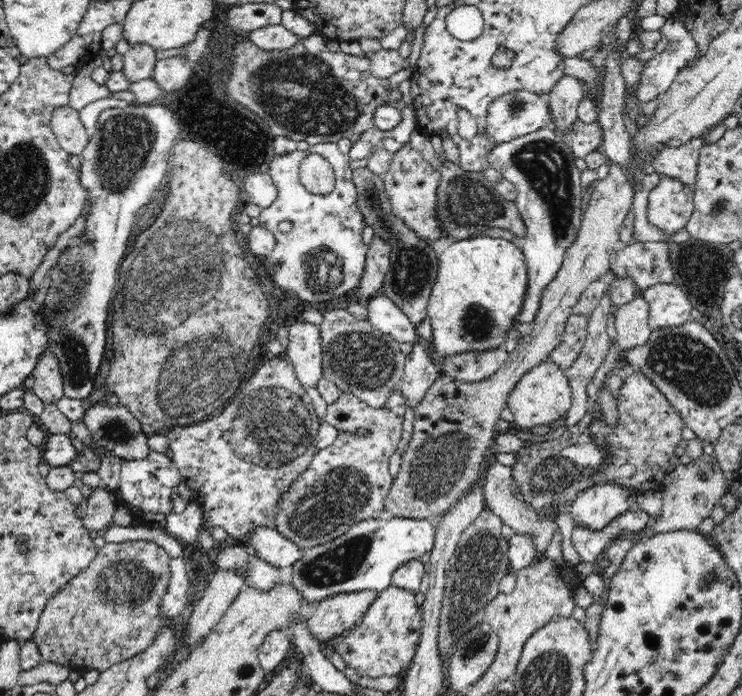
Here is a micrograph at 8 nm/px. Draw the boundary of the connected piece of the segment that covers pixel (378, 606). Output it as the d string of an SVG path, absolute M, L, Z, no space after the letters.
M390 584L377 594L360 622L334 642L332 648L361 677L394 676L406 670L412 662L420 642L420 632L422 613L415 592Z

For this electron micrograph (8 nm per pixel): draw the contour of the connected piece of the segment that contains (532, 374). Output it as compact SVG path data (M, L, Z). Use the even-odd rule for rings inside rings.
M552 361L537 365L533 370L522 376L519 384L508 396L508 405L514 416L514 429L524 434L534 426L553 424L558 418L567 414L572 403L572 388L568 377Z

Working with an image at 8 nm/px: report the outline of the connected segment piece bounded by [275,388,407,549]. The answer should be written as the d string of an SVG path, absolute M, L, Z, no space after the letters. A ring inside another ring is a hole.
M399 388L390 394L388 402L386 402L386 406L382 408L374 408L370 406L370 404L367 404L364 400L361 400L360 398L357 398L349 393L342 394L342 396L340 396L334 403L328 405L327 412L323 420L338 429L338 436L328 448L322 448L322 450L318 449L318 452L316 452L315 456L313 457L309 468L300 477L296 478L296 480L294 480L294 482L288 486L288 490L286 490L286 492L280 496L280 502L278 504L280 510L278 510L278 514L276 514L275 528L278 529L278 532L282 534L283 537L290 539L292 543L298 545L300 548L311 549L319 544L324 544L338 538L356 523L362 522L363 520L372 519L372 514L374 514L374 512L380 512L383 510L385 498L388 496L393 481L393 478L389 472L390 458L394 452L396 452L398 442L400 442L402 422L404 422L406 407L407 401ZM358 428L362 428L362 430L364 430L364 434L362 434L362 436L358 434Z

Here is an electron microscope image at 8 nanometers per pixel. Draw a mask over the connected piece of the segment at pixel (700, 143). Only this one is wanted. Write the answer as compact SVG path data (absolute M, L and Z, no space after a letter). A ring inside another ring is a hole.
M700 137L677 147L664 147L651 160L651 165L663 178L678 179L693 190L696 184L699 154L705 144L704 137Z

